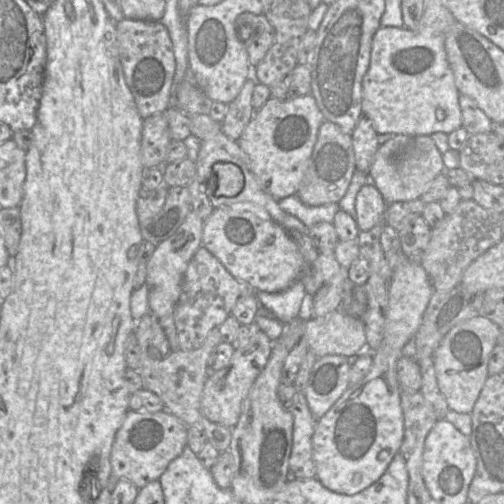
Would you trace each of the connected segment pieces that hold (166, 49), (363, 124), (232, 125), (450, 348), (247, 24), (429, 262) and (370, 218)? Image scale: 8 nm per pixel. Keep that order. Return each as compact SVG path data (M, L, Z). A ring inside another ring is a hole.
M123 18L115 22L125 81L142 119L164 112L173 103L175 57L167 28L160 21Z
M364 116L361 117L351 135L356 170L367 173L368 176L374 156L380 146L377 136L371 121Z
M247 79L238 96L227 105L227 113L221 122L221 130L228 138L237 141L254 115L252 94L257 81Z
M481 317L471 318L452 328L433 355L438 387L451 411L470 414L488 378L488 360L497 345L501 328Z
M244 12L236 19L236 32L244 43L250 66L255 68L273 43L274 28L264 14Z
M473 199L461 200L451 214L446 214L442 222L432 228L421 266L435 291L448 291L461 284L469 265L500 242L503 237L501 215L481 207Z
M370 183L362 186L356 196L356 222L360 231L369 231L385 219L387 204L378 191Z

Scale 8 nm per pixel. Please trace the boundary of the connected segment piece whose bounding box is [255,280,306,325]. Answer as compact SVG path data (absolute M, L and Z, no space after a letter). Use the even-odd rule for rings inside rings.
M300 280L277 293L255 291L260 306L272 312L276 319L284 325L289 325L293 320L300 319L299 311L305 295L306 291Z

